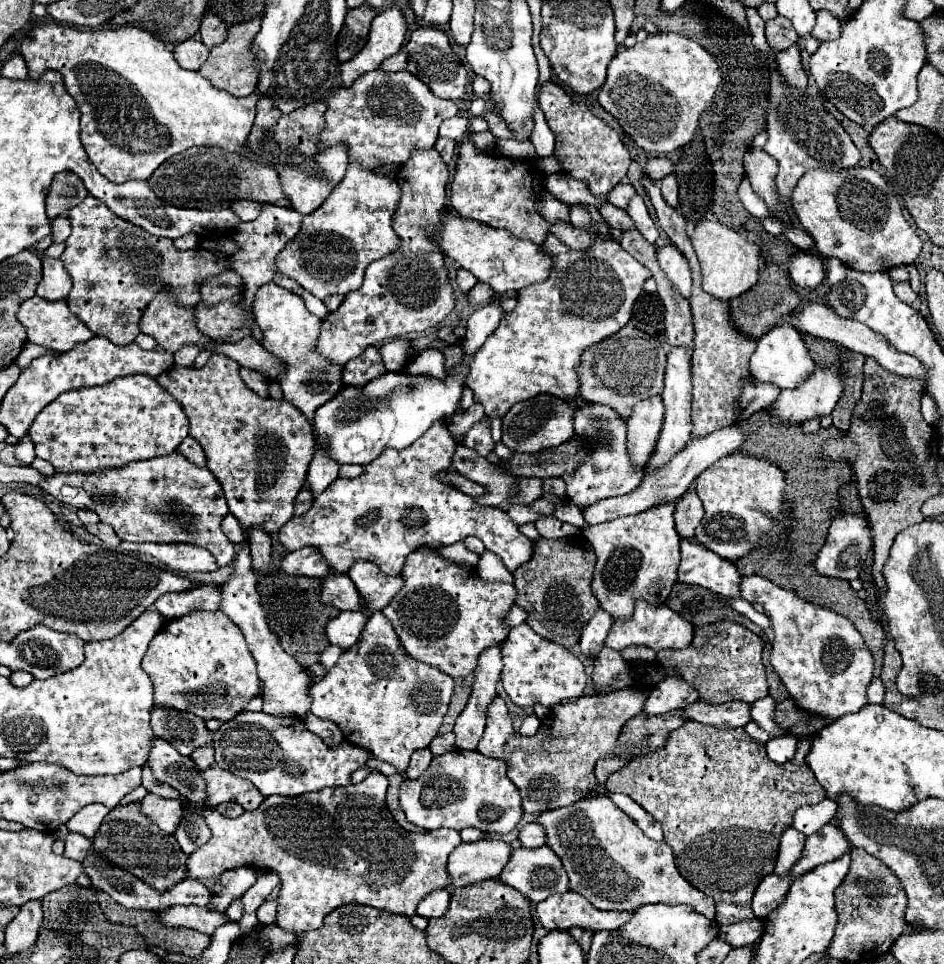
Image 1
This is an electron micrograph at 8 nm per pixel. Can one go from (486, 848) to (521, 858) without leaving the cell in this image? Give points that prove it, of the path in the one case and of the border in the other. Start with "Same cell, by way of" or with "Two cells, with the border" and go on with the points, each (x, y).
Two cells, with the border (498, 878), (498, 876), (501, 874), (501, 871), (505, 868), (505, 865), (509, 862), (512, 850)

